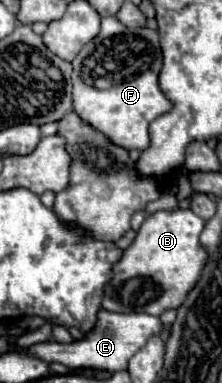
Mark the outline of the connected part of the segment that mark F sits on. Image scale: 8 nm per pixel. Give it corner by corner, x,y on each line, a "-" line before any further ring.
105,17
99,35
73,59
73,111
91,127
97,127
117,147
147,149
149,123
171,109
157,85
163,65
159,35
153,29
129,29
115,17

